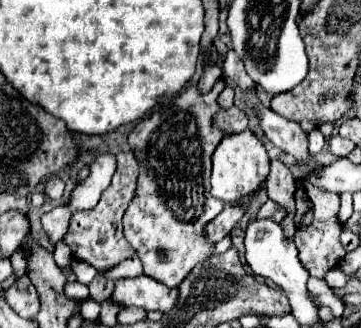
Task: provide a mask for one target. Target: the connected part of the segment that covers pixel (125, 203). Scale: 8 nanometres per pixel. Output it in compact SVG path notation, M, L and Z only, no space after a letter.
M131 151L119 153L117 155L117 171L113 175L113 181L103 191L97 207L89 209L89 211L75 211L69 219L69 229L63 237L63 241L71 247L71 253L75 259L87 261L95 269L111 269L121 261L121 257L135 255L135 249L123 237L121 219L125 215L125 209L129 207L129 201L135 197L137 177L139 177L139 165L137 165L137 159L133 157L133 153Z

